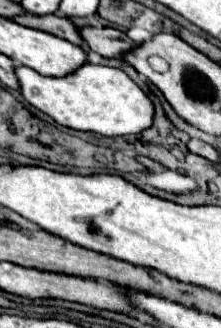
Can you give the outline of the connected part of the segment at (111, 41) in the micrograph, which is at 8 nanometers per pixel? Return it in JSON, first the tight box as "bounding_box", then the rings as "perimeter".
{"bounding_box":[79,26,135,58],"perimeter":[[[85,26],[85,28],[79,28],[79,34],[87,42],[87,46],[93,52],[101,54],[103,58],[119,58],[123,52],[127,52],[127,50],[131,50],[131,46],[135,46],[135,42],[117,28]]]}

